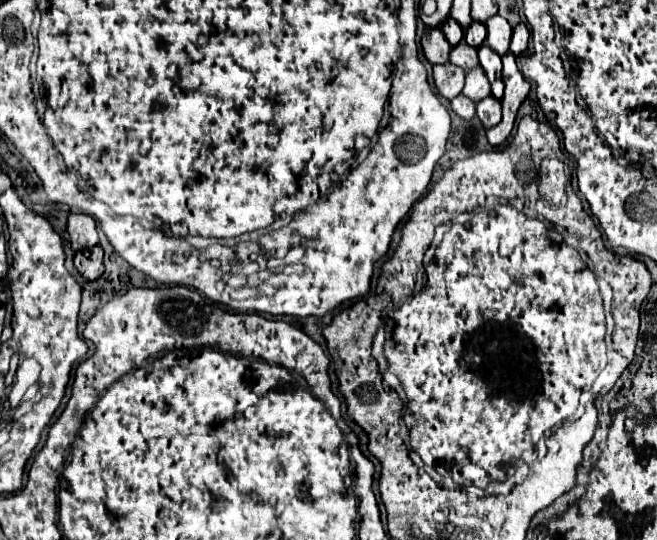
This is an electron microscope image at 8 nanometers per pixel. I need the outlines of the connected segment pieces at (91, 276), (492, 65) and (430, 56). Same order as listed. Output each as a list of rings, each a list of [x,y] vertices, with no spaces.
[[[94,246],[90,250],[90,256],[86,256],[84,252],[76,252],[74,256],[74,266],[76,270],[82,274],[82,278],[86,280],[96,280],[102,276],[104,272],[104,264],[102,264],[102,248]]]
[[[480,46],[478,48],[478,58],[480,58],[480,66],[486,70],[486,76],[490,80],[492,86],[492,96],[502,100],[502,90],[504,90],[504,82],[502,82],[502,62],[500,56],[494,54],[488,46]]]
[[[428,30],[422,36],[422,50],[426,60],[436,66],[436,64],[446,64],[450,60],[450,44],[446,38],[442,38],[442,30]]]

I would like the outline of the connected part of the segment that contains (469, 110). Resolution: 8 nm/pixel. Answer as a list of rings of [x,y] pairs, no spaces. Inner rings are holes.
[[[460,94],[460,98],[454,98],[452,102],[452,110],[462,118],[462,120],[470,120],[472,116],[476,116],[476,104],[472,100],[468,100],[466,96]]]

